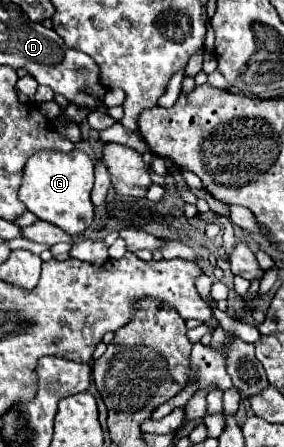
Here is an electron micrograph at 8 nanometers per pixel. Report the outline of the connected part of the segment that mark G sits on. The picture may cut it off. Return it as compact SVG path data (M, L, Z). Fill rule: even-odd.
M42 150L26 162L18 198L40 220L46 220L62 228L66 234L74 236L82 234L92 224L94 216L94 206L90 202L92 184L94 184L94 162L90 160L88 154L80 150L72 150L68 154Z

